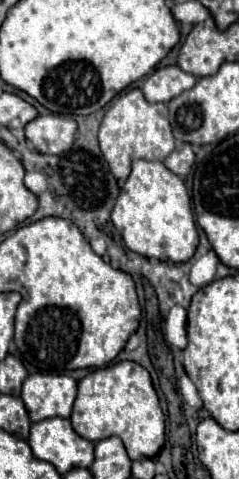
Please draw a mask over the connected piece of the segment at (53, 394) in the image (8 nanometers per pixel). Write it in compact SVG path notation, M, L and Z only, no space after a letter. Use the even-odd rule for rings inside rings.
M30 375L22 385L22 401L30 421L70 417L76 399L76 381L68 375Z

